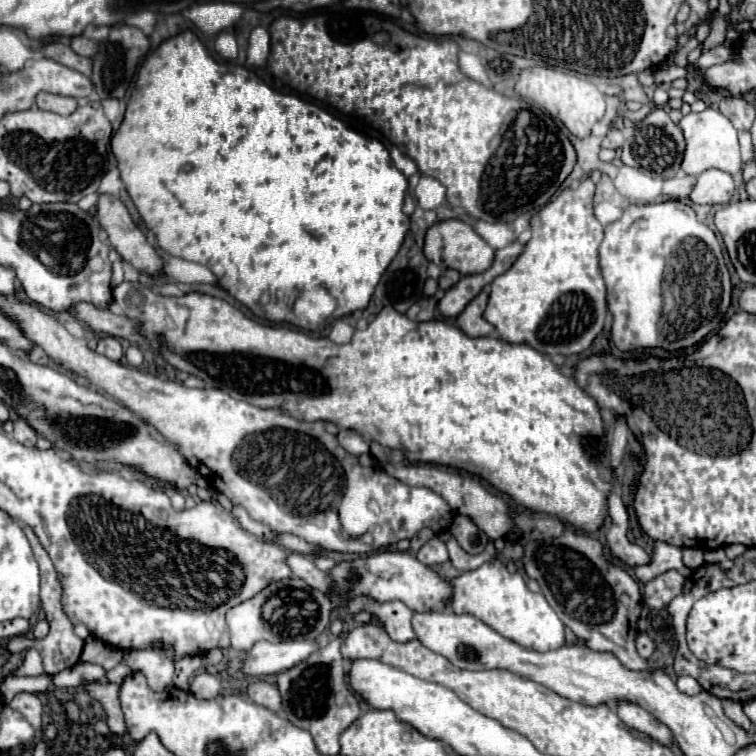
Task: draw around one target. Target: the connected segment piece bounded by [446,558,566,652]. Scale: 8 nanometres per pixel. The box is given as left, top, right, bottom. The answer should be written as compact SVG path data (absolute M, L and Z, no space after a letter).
M498 558L482 564L476 570L462 572L450 582L450 586L452 598L446 600L446 606L454 614L466 612L470 616L476 616L496 632L502 632L502 636L518 640L518 644L526 644L526 648L538 648L538 652L560 648L566 642L564 624L546 602L546 598L540 592L530 592L524 578L520 574L510 574Z

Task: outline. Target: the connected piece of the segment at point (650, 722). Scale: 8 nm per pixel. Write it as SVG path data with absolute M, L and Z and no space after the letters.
M618 702L616 704L616 712L620 716L620 720L632 728L632 730L638 730L646 736L650 736L652 740L656 740L658 744L662 746L672 746L674 744L674 738L672 738L672 732L668 726L664 726L662 722L658 722L650 712L646 712L644 708L636 706L636 704L630 704L630 702Z

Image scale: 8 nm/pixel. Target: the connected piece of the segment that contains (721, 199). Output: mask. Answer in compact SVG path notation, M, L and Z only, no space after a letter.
M706 170L698 176L698 182L690 194L690 200L696 204L726 204L734 192L734 180L728 172Z

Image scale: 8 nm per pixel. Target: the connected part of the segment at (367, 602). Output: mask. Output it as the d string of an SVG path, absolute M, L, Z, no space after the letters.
M360 596L358 600L354 600L354 604L346 606L346 614L354 614L354 612L360 612L360 610L366 610L366 612L374 614L382 622L382 626L386 628L390 638L396 640L396 642L408 642L416 636L414 630L412 630L414 610L408 608L402 602L378 604L376 600Z

